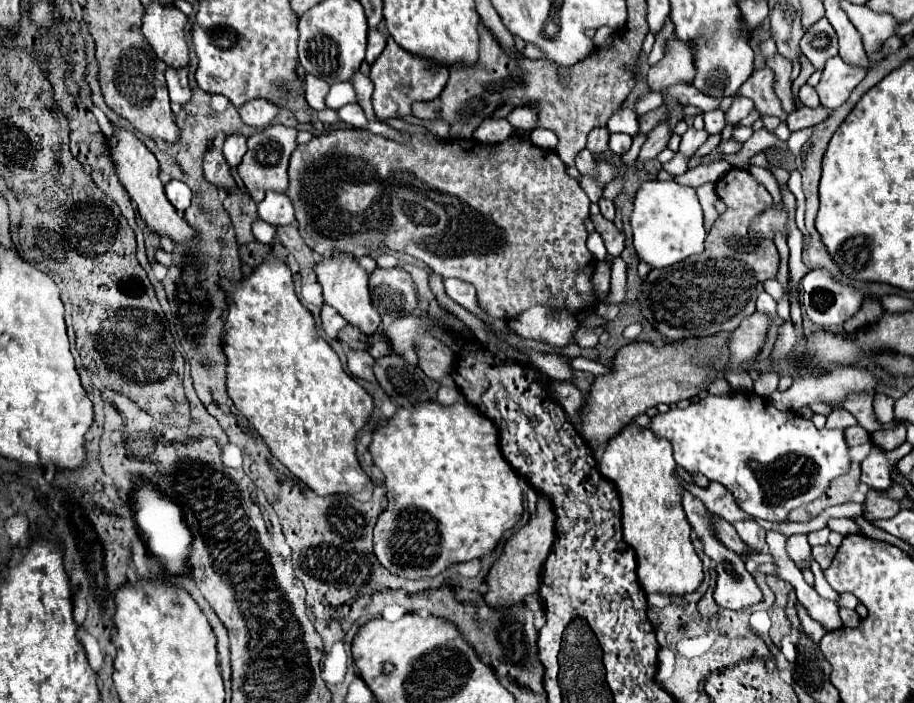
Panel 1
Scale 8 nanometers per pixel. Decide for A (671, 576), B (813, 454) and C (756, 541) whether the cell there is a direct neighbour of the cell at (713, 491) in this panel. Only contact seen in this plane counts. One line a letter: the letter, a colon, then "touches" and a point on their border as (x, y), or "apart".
A: touches (677, 478)
B: touches (734, 498)
C: touches (743, 520)

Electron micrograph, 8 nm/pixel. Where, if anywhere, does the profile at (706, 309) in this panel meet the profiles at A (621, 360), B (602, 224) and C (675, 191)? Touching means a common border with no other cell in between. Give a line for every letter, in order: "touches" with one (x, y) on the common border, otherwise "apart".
A: touches (699, 337)
B: apart
C: touches (685, 258)

